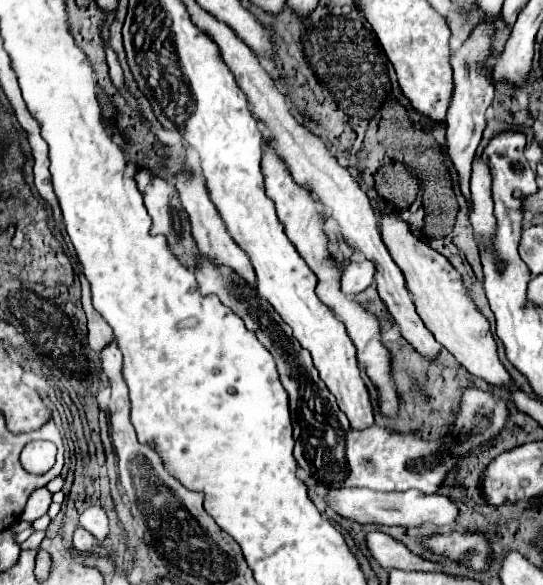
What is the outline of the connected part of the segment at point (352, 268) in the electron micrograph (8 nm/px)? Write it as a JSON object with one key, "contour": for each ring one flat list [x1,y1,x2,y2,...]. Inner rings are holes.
{"contour":[[352,258,340,276,340,290,348,296,360,294,374,280,374,264,364,258]]}

